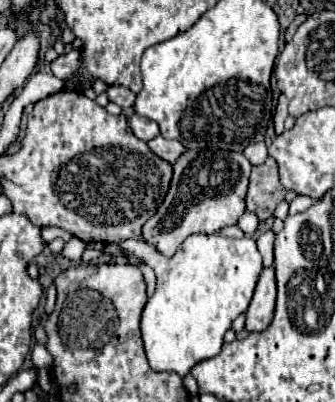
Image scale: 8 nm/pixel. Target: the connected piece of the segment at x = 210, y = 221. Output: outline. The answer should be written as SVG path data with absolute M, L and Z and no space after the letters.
M186 151L174 163L170 191L156 215L144 225L144 239L158 247L160 253L172 257L178 245L194 233L218 233L222 227L236 225L246 211L244 197L250 179L250 161L234 151Z

